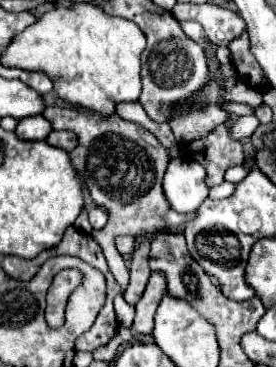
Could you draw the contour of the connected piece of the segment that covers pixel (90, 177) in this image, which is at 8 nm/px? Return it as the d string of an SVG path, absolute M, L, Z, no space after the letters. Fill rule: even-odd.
M46 107L44 117L52 123L54 129L70 129L78 135L78 147L70 153L70 159L78 171L78 175L84 179L90 197L94 199L94 203L102 209L108 211L108 223L104 225L104 229L100 231L92 231L92 237L96 239L96 243L100 243L108 266L114 278L122 288L122 293L126 290L129 283L129 269L125 266L122 255L118 253L114 242L116 235L136 235L136 237L150 237L158 231L166 231L166 225L162 221L162 215L170 209L168 201L164 199L164 191L162 191L162 177L166 173L166 167L172 159L176 159L180 155L180 147L164 147L150 131L146 131L144 127L140 127L138 123L126 121L122 117L100 117L100 115L92 115L90 111L78 111L78 109L62 109L62 107Z

